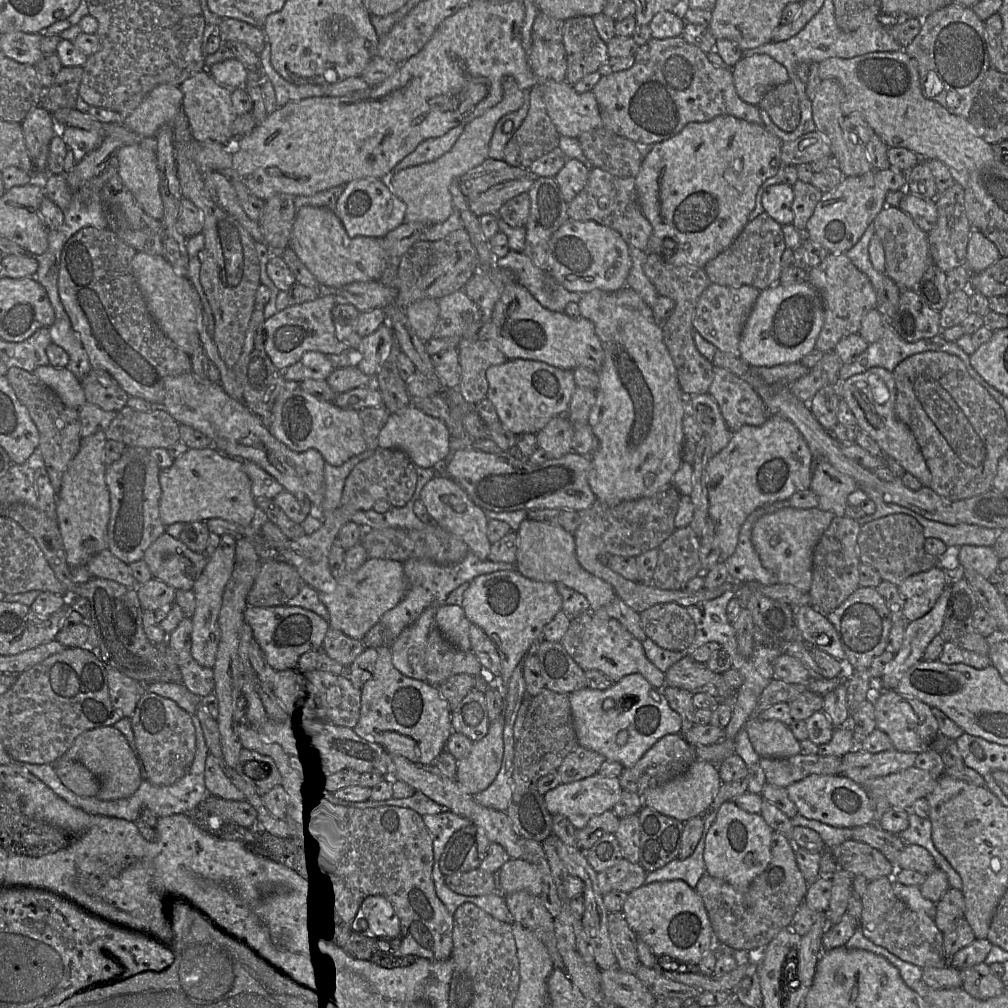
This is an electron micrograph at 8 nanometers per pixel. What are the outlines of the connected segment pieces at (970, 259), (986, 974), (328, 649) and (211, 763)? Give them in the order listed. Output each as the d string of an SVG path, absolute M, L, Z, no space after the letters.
M972 229L967 245L966 267L972 273L980 273L1000 257L995 244L981 231Z
M984 962L963 968L961 987L972 997L987 1000L1007 991L1006 984Z
M334 628L328 629L321 647L329 658L345 668L348 668L365 649L361 640L351 638Z
M209 753L205 760L204 783L212 796L231 801L245 800L243 793L231 783L215 757Z

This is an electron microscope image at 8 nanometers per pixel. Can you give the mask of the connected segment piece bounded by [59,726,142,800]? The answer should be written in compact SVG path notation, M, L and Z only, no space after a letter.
M113 726L99 727L80 734L59 761L77 761L91 771L100 782L97 797L101 800L127 798L141 784L137 761L125 737Z

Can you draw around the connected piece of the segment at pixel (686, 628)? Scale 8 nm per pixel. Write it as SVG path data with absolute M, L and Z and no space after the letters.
M677 603L656 604L639 614L646 636L665 650L683 651L695 638L693 619Z

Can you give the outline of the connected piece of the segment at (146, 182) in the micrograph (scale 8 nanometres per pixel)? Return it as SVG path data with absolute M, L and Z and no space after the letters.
M142 138L137 144L122 145L116 153L116 162L123 184L139 205L149 216L161 220L164 209L156 138Z

